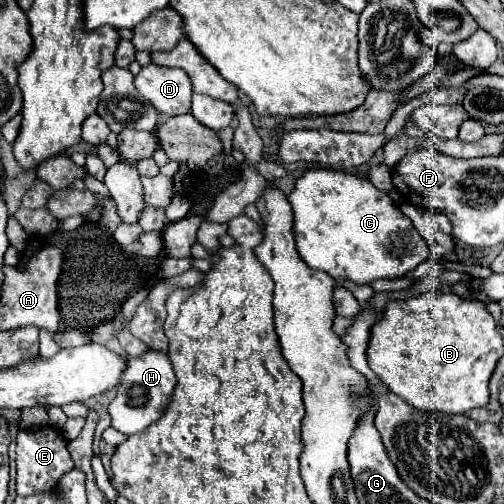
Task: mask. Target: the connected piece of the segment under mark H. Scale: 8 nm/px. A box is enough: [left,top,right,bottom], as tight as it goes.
[108,351,178,435]

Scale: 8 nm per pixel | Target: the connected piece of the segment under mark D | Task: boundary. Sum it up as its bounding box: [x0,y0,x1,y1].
[134,63,192,117]

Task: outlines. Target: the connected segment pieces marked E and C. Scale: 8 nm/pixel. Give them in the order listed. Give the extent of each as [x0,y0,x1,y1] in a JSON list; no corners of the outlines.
[[16,427,74,497],[288,167,432,283]]

